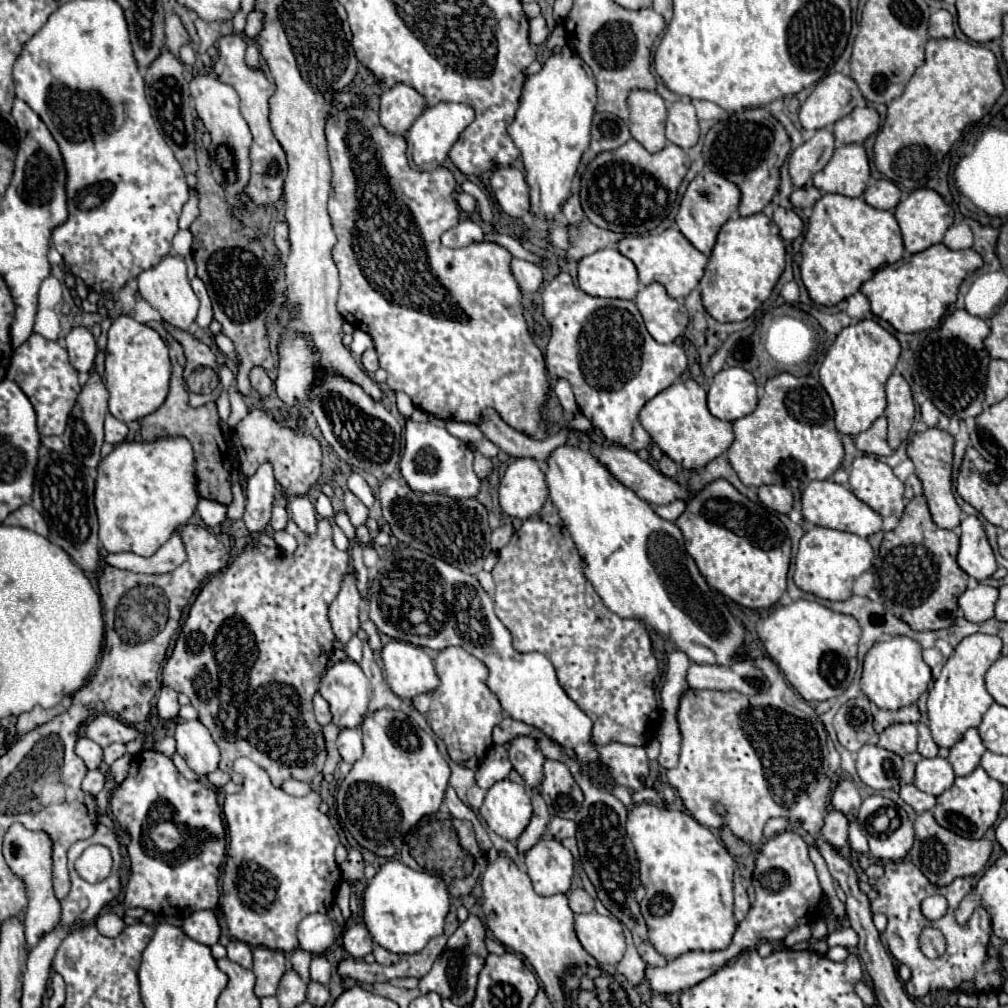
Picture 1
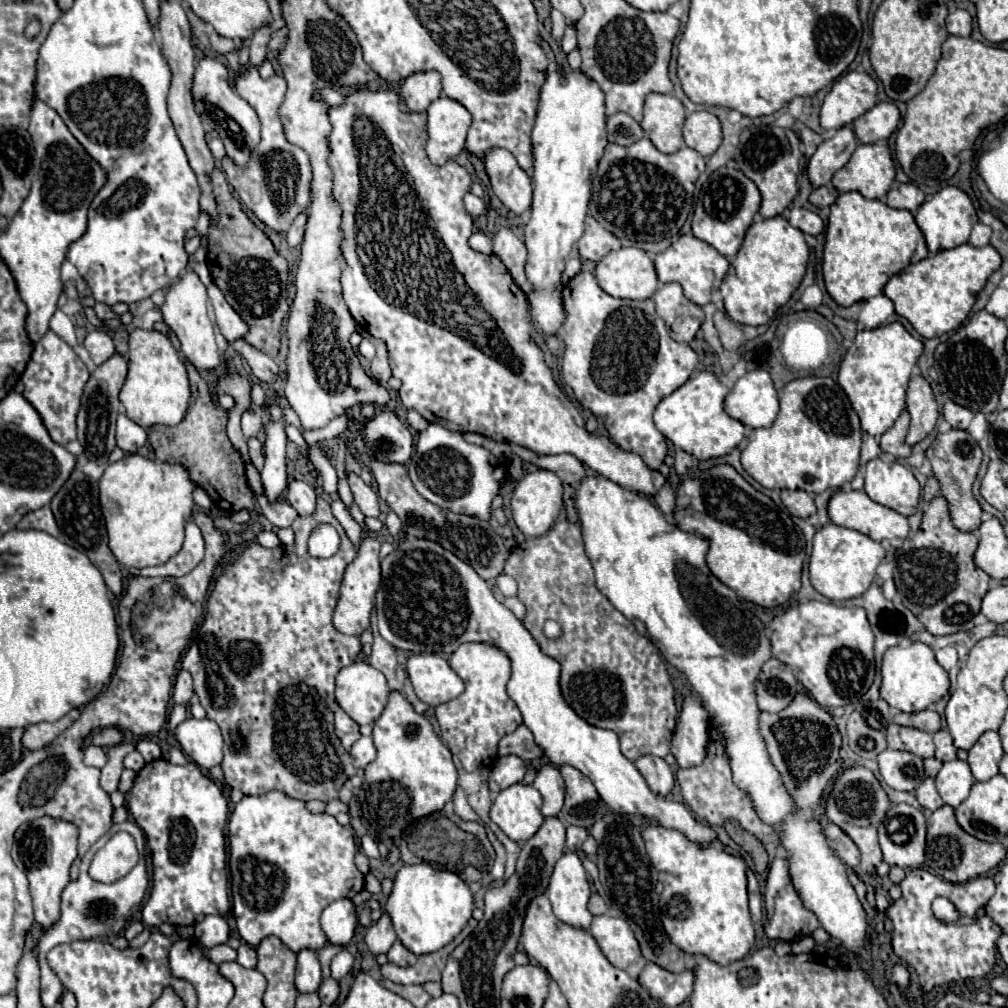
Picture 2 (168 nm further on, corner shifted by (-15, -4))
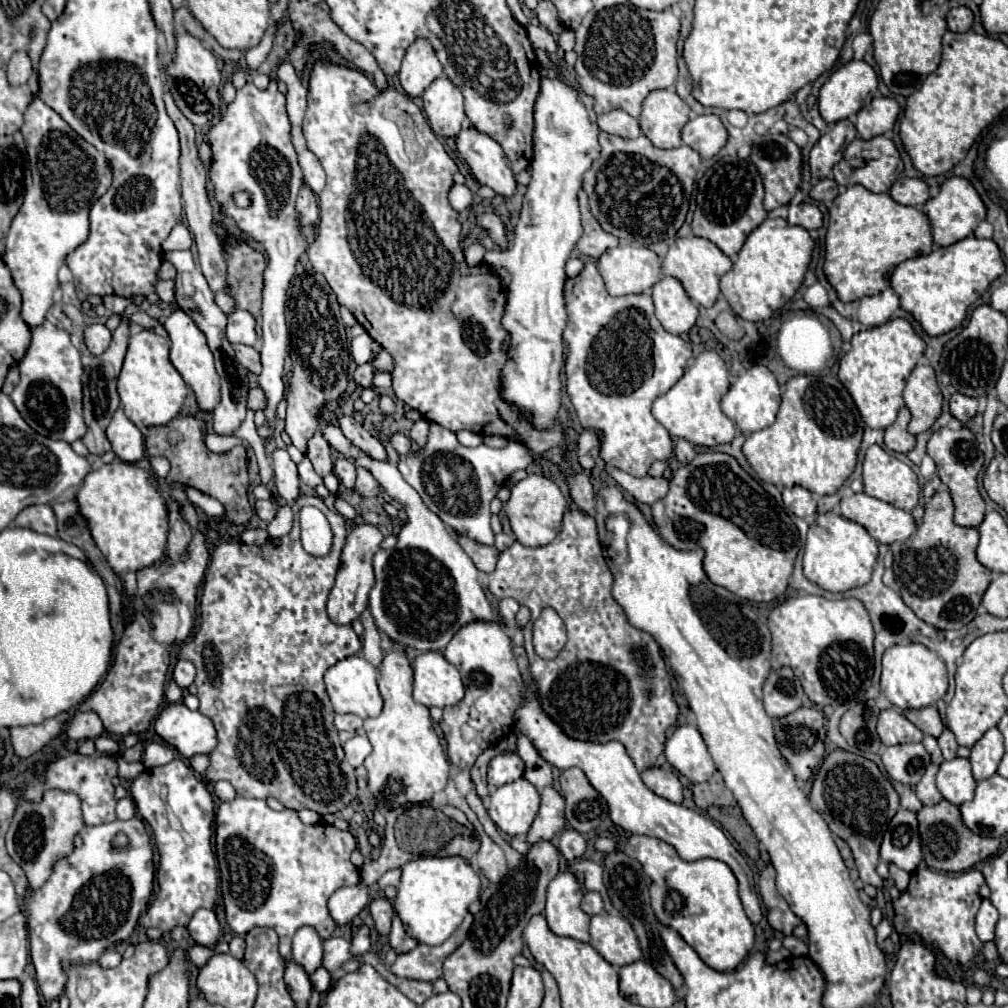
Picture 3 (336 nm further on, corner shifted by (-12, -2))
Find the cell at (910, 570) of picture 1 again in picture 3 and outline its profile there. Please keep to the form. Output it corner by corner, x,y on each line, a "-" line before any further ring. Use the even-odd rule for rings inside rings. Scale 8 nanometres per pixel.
945,488
937,490
935,496
925,506
923,524
917,528
913,538
909,538
901,546
901,562
899,562
899,566
901,566
899,576
903,582
903,586
899,588
901,598
921,620
945,630
945,628
961,628
975,618
977,608
981,604
981,598
991,582
991,570
985,568
975,556
977,542
979,542
979,532
975,528
963,528
953,522
951,494

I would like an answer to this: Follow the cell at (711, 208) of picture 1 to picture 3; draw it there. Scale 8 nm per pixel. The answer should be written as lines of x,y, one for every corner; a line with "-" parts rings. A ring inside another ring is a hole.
725,156
717,160
697,184
697,210
693,234
717,244
729,258
735,258
745,238
767,218
763,208
763,180
749,160

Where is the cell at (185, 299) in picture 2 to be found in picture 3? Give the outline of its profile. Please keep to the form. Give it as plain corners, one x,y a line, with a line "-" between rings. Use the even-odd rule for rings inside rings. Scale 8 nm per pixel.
175,310
163,326
165,326
169,340
171,340
171,364
175,366
175,370
181,374
185,384
195,394
199,410
201,412
213,412
219,404
221,392
219,392
219,378
215,372
213,354
205,342
205,336
201,334
201,330
197,330
197,326
193,326
193,320
183,310

